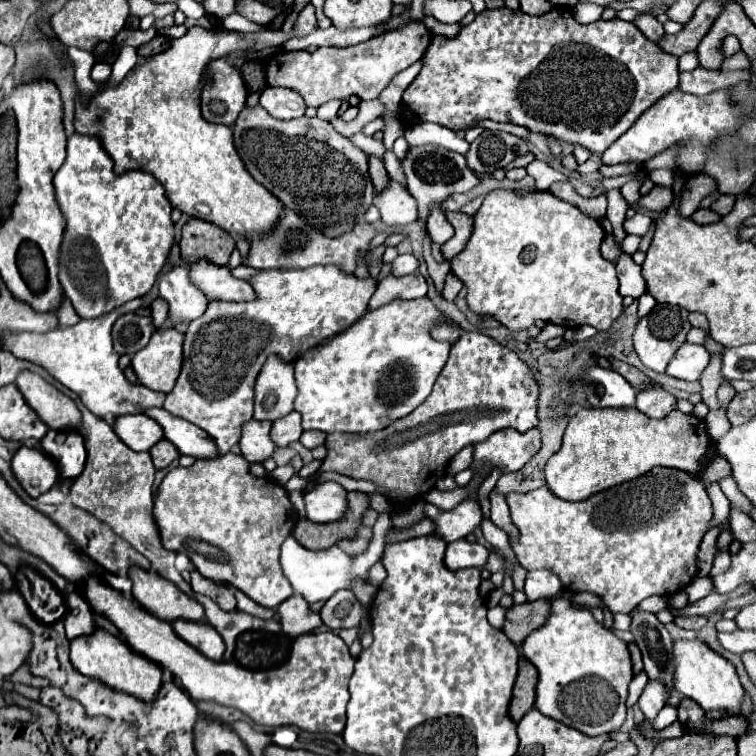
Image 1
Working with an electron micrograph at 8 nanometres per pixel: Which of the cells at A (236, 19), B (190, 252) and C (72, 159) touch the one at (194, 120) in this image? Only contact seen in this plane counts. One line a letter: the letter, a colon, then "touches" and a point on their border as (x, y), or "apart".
A: touches (233, 30)
B: touches (216, 225)
C: touches (128, 170)

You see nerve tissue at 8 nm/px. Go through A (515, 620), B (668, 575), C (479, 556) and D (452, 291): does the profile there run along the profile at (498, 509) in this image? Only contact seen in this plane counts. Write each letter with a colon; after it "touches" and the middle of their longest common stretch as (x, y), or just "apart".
A: apart
B: touches (511, 519)
C: apart
D: apart

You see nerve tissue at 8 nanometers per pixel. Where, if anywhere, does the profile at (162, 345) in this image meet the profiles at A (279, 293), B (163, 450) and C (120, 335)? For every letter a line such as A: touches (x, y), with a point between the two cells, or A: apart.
A: touches (181, 363)
B: apart
C: touches (146, 344)

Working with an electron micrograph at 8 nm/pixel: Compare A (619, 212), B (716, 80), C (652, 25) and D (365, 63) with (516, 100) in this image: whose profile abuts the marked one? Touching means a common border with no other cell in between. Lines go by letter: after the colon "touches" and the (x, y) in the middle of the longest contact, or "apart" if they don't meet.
A: apart
B: touches (678, 79)
C: touches (644, 34)
D: touches (427, 47)

